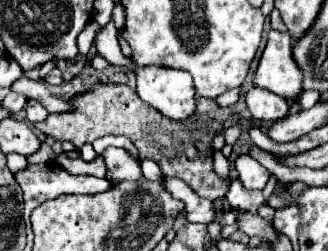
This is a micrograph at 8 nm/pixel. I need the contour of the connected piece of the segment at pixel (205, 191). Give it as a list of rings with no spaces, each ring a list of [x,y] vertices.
[[[97,83],[93,89],[79,93],[71,97],[69,101],[69,111],[65,113],[51,113],[45,121],[35,123],[35,129],[45,133],[47,137],[53,137],[57,141],[71,141],[77,149],[81,149],[85,143],[93,143],[95,139],[103,135],[125,135],[133,141],[133,145],[139,149],[141,159],[153,159],[165,177],[179,177],[185,181],[199,197],[203,199],[217,199],[225,197],[229,183],[221,181],[213,173],[213,159],[209,155],[199,153],[195,141],[191,139],[193,133],[187,127],[189,123],[195,123],[201,115],[211,115],[219,109],[215,101],[197,97],[197,109],[193,117],[185,121],[175,121],[165,115],[161,115],[157,109],[151,105],[145,105],[131,89],[129,85],[117,85],[117,83]]]

